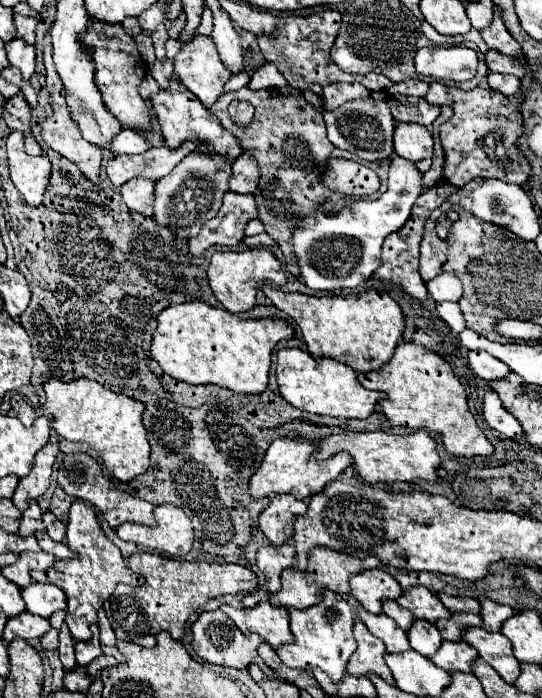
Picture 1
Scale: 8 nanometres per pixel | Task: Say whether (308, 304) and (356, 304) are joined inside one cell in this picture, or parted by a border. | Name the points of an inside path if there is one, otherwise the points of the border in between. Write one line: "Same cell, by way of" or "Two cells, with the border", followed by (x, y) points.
Same cell, by way of (342, 314)

